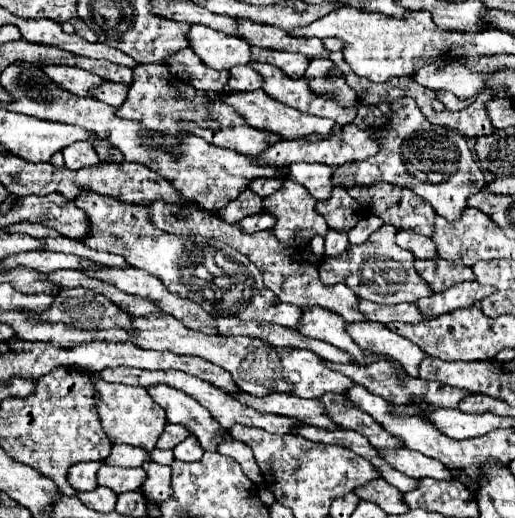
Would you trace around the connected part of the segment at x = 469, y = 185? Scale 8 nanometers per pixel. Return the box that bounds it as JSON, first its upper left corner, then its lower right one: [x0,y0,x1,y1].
[331,98,485,220]

